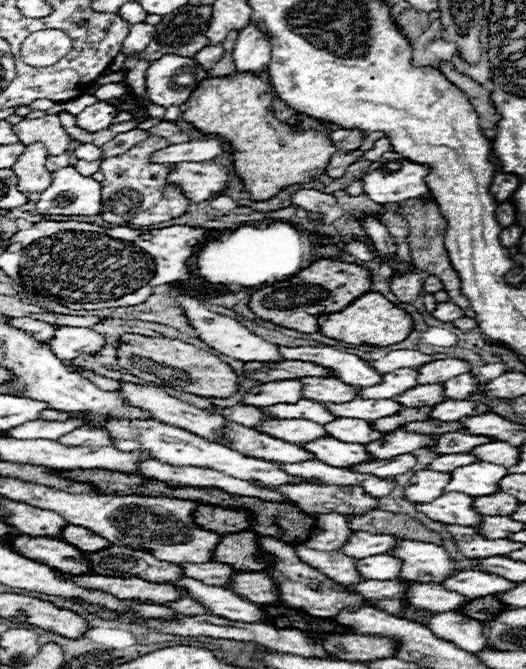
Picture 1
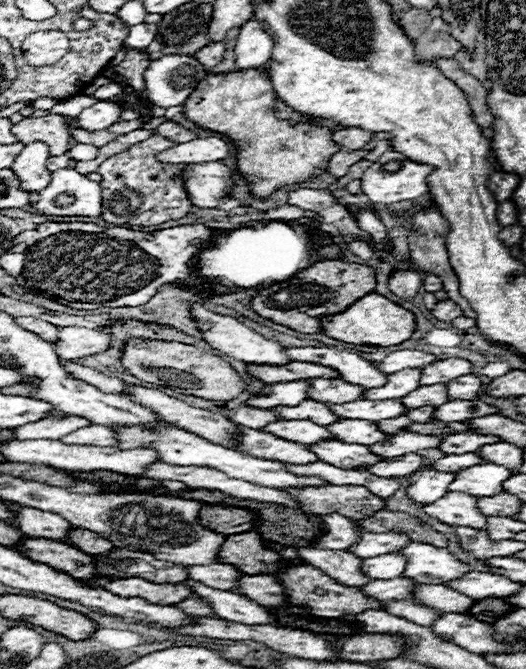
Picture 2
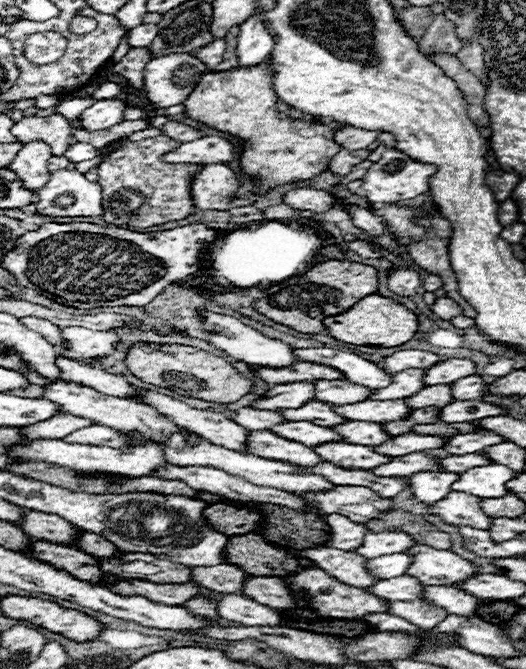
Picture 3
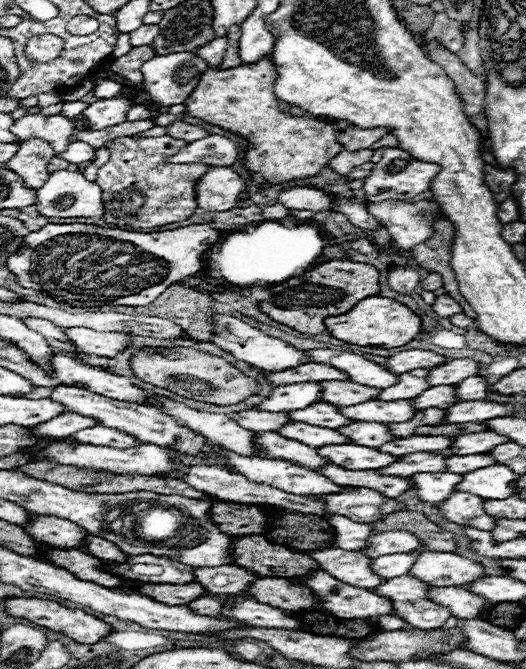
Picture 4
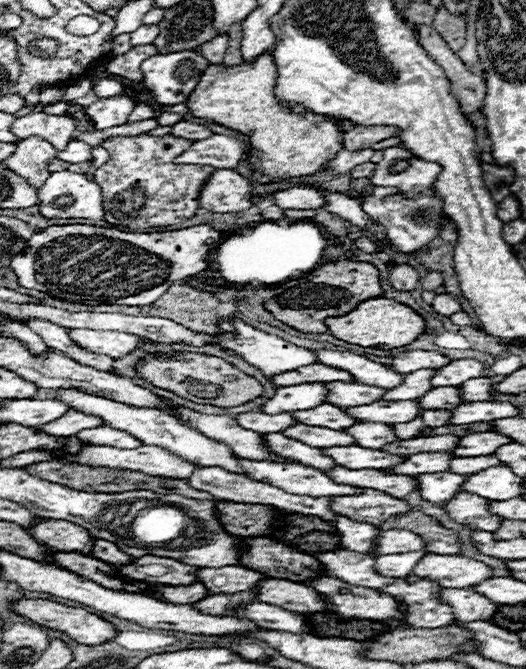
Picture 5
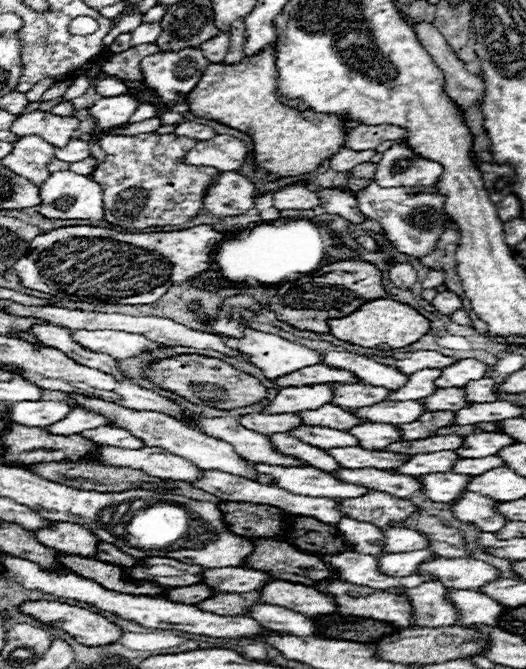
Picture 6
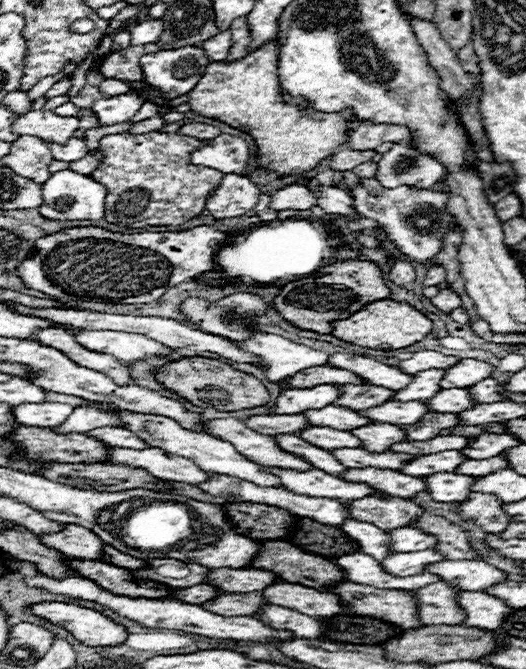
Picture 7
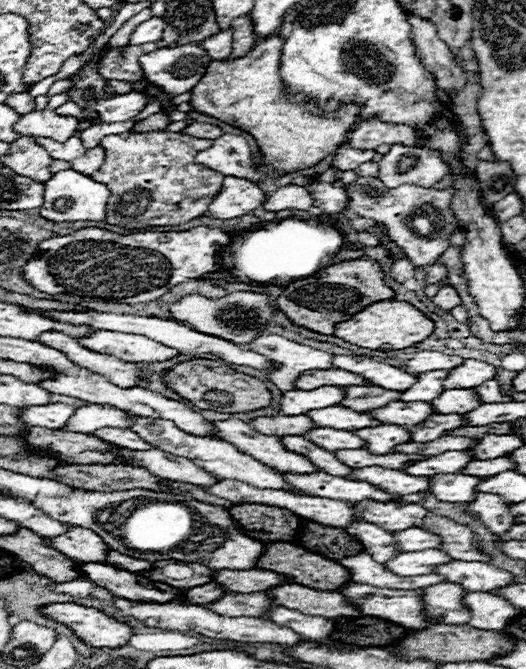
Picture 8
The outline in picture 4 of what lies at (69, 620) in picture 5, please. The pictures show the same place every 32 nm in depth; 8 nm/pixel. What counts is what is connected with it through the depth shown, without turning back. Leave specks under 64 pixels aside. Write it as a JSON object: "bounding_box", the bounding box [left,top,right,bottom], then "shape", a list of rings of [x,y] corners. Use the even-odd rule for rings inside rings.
{"bounding_box":[6,598,112,644],"shape":[[[14,598],[14,600],[6,600],[6,610],[12,616],[28,618],[38,626],[68,634],[68,638],[80,644],[96,644],[108,632],[112,632],[110,624],[106,624],[104,620],[92,614],[86,614],[84,610],[68,608],[50,600]]]}

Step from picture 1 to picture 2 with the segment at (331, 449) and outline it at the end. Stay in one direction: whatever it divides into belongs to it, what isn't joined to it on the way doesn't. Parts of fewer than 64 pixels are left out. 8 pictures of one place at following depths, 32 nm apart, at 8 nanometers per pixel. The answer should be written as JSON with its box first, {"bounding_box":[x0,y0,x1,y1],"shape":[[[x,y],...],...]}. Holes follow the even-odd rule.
{"bounding_box":[310,440,384,468],"shape":[[[328,440],[328,442],[320,442],[320,444],[312,444],[310,446],[310,450],[320,458],[320,460],[324,460],[324,462],[332,462],[332,466],[344,466],[344,468],[362,468],[362,466],[372,466],[372,464],[378,464],[380,460],[384,460],[384,458],[380,458],[380,456],[376,456],[368,446],[362,446],[362,444],[346,444],[346,442],[340,442],[340,440]]]}

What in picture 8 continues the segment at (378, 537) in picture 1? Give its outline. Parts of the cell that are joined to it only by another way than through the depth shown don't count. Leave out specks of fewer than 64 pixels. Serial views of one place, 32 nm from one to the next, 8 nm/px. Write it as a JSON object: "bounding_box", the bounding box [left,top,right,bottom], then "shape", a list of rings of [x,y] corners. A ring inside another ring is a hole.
{"bounding_box":[396,528,442,550],"shape":[[[408,528],[396,532],[396,542],[400,542],[404,550],[428,550],[428,546],[442,546],[442,538],[424,528]]]}

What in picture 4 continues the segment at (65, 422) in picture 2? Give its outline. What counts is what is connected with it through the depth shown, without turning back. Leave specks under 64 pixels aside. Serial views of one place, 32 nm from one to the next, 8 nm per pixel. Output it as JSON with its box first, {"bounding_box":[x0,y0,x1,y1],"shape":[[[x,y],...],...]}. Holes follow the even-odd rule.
{"bounding_box":[32,412,100,438],"shape":[[[64,412],[64,414],[60,414],[60,418],[54,418],[52,422],[44,424],[44,426],[32,428],[32,432],[44,434],[48,438],[68,438],[74,432],[84,430],[84,428],[92,428],[96,424],[100,424],[96,418],[88,418],[88,416],[74,414],[74,412]]]}

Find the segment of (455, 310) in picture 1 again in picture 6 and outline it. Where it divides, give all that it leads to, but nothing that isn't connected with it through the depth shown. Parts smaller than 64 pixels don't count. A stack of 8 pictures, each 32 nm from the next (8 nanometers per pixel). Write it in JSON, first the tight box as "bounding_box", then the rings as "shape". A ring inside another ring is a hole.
{"bounding_box":[432,290,460,316],"shape":[[[444,290],[444,292],[436,294],[436,298],[432,300],[432,306],[434,306],[438,312],[442,312],[442,314],[448,314],[448,316],[450,316],[454,310],[458,310],[458,308],[460,308],[460,298],[456,298],[456,294],[454,294],[454,292]]]}

